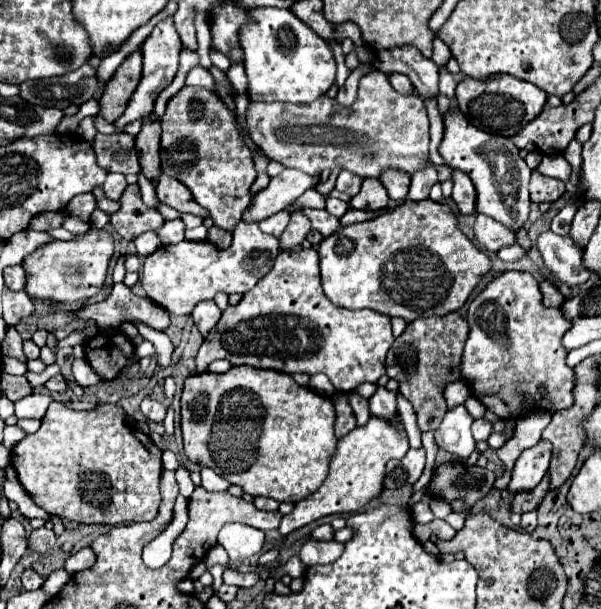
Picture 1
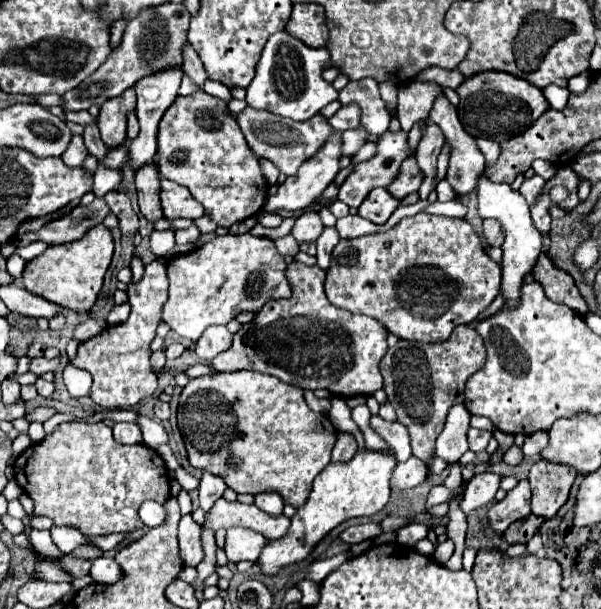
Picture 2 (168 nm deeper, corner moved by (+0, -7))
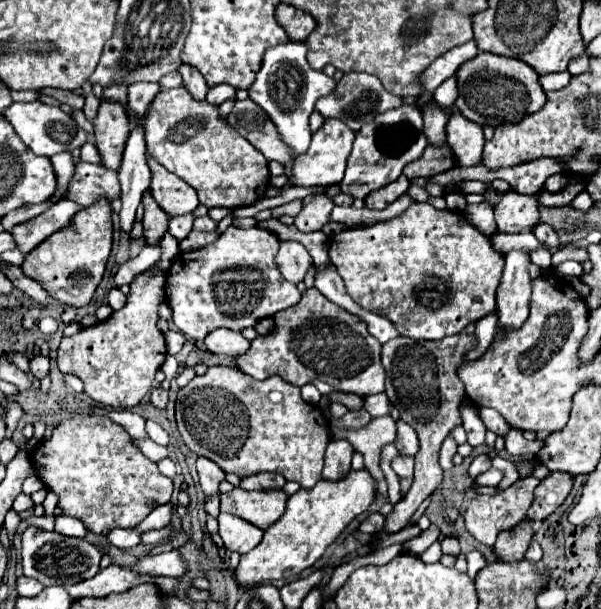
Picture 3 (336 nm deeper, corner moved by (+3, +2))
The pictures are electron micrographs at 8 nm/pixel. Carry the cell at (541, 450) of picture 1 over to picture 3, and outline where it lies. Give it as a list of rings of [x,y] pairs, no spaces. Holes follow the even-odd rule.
[[[526,477],[526,479],[518,479],[512,487],[508,487],[506,491],[500,491],[496,495],[478,495],[474,497],[468,507],[466,507],[466,527],[468,531],[484,545],[494,545],[496,537],[500,531],[504,529],[512,529],[514,525],[518,525],[524,517],[526,517],[526,511],[530,509],[532,505],[532,491],[534,487],[538,485],[538,479],[534,477]]]

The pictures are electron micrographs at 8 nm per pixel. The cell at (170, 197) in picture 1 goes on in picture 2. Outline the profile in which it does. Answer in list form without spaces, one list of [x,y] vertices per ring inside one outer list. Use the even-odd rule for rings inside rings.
[[[161,178],[161,206],[163,206],[163,214],[165,218],[173,220],[173,218],[201,218],[203,206],[199,202],[195,202],[195,198],[191,196],[191,192],[171,180]]]

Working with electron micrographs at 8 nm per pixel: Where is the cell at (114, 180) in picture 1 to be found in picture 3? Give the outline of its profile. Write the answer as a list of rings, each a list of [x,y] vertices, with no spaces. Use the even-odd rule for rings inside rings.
[[[60,199],[58,203],[54,203],[48,211],[40,213],[38,217],[34,217],[34,219],[30,219],[26,223],[16,225],[12,229],[12,235],[14,235],[14,241],[18,243],[18,249],[24,255],[30,253],[46,237],[50,237],[52,233],[68,227],[78,209],[82,209],[82,207],[76,205],[74,201]]]

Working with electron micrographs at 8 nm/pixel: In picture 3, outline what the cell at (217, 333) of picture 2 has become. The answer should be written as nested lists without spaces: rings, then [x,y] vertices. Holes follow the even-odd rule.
[[[214,329],[206,339],[204,345],[212,353],[224,353],[224,355],[240,355],[248,349],[248,339],[242,337],[242,333],[236,333],[232,329]]]

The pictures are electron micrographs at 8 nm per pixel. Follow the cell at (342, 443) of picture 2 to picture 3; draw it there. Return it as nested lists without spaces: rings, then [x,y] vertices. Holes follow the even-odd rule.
[[[332,439],[326,449],[322,479],[330,479],[330,481],[342,479],[350,471],[352,455],[354,455],[354,449],[352,449],[352,445],[348,445],[348,441]]]

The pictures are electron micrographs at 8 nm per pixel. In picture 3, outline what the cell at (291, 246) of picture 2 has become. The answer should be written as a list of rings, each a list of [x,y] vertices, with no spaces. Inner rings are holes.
[[[280,241],[280,251],[276,255],[276,263],[286,281],[298,283],[304,279],[304,273],[310,265],[312,257],[298,241]]]

